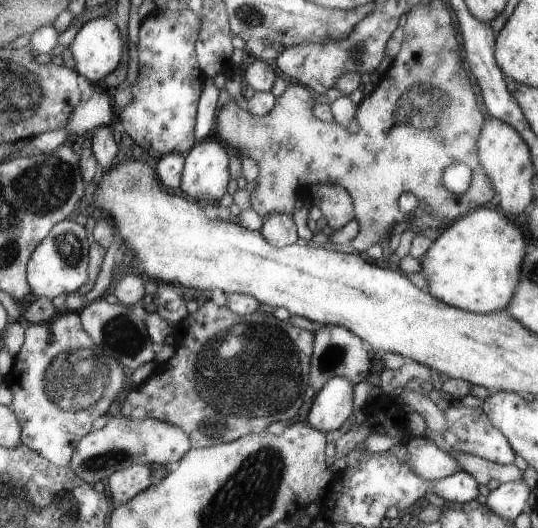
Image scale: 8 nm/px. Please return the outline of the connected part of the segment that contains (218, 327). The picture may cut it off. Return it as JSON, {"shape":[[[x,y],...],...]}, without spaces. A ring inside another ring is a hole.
{"shape":[[[210,299],[198,307],[194,313],[188,313],[187,317],[180,321],[173,331],[175,351],[173,357],[165,363],[158,364],[157,369],[149,375],[149,379],[145,383],[141,383],[133,387],[128,394],[122,398],[121,404],[118,406],[118,412],[127,419],[147,419],[153,418],[162,422],[175,424],[177,427],[183,428],[183,431],[190,435],[192,448],[204,448],[214,446],[220,443],[227,443],[247,434],[263,433],[271,423],[281,421],[283,423],[289,422],[292,417],[297,415],[297,411],[303,403],[305,403],[305,391],[310,383],[310,363],[311,363],[311,349],[313,349],[313,333],[308,330],[297,329],[294,327],[289,319],[279,321],[273,314],[265,315],[261,310],[255,311],[253,315],[247,314],[245,317],[233,313],[226,305],[219,306]]]}

